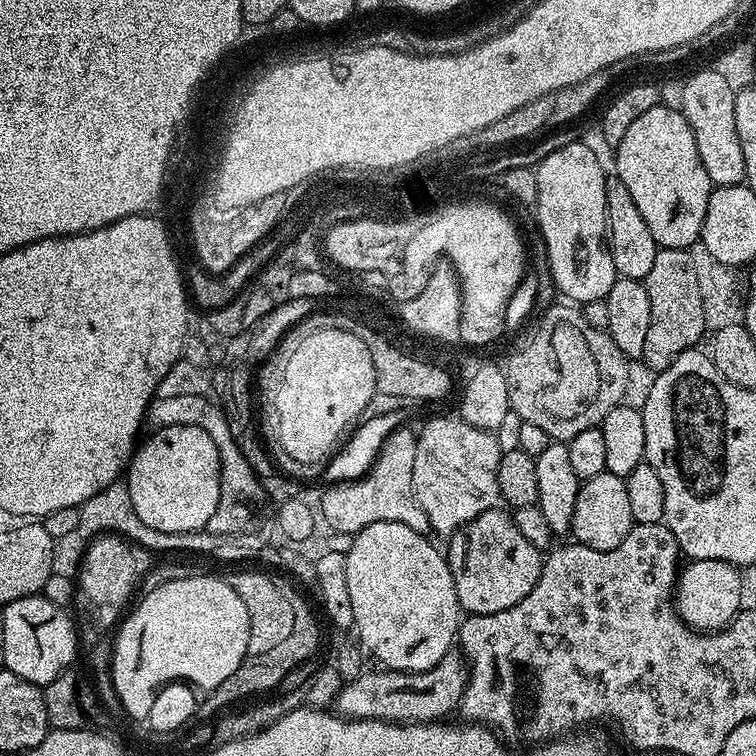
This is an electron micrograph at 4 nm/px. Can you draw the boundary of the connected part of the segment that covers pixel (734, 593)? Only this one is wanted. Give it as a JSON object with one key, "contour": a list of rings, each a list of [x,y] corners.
{"contour":[[[717,560],[685,563],[678,573],[674,593],[677,614],[698,632],[721,632],[742,611],[740,571],[737,565]]]}

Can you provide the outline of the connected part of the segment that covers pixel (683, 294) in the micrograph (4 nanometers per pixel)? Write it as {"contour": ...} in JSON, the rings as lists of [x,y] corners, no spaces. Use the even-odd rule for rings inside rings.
{"contour":[[[660,248],[654,258],[654,266],[650,266],[650,274],[643,281],[646,294],[650,294],[650,331],[646,333],[646,346],[642,362],[655,372],[666,370],[684,352],[691,352],[704,336],[704,328],[708,324],[704,313],[702,291],[698,288],[698,270],[695,269],[691,251],[682,248]]]}

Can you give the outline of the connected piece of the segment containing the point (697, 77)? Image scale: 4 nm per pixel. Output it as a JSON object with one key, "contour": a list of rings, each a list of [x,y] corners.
{"contour":[[[713,70],[696,72],[684,84],[684,93],[678,101],[686,122],[694,134],[694,142],[698,146],[698,158],[702,158],[702,166],[706,166],[706,174],[714,186],[730,186],[745,183],[746,158],[742,158],[742,142],[738,142],[738,126],[734,126],[734,98],[736,90]]]}

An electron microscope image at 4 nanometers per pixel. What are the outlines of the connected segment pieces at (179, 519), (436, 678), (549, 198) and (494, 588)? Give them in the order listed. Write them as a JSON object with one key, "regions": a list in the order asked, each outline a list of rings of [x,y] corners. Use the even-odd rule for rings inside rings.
{"regions":[[[[170,426],[152,432],[153,436],[141,446],[128,468],[126,485],[134,510],[146,525],[170,532],[198,532],[206,529],[210,516],[218,506],[220,462],[214,440],[195,426]]],[[[459,651],[447,652],[430,670],[421,672],[394,672],[364,670],[360,676],[347,681],[335,698],[334,708],[339,715],[350,720],[387,720],[389,724],[430,724],[443,721],[460,707],[460,698],[468,685],[468,665]]],[[[583,142],[567,144],[554,150],[554,154],[542,158],[542,162],[535,167],[538,178],[538,198],[534,205],[537,220],[535,223],[545,240],[548,255],[547,275],[556,283],[557,290],[564,295],[561,297],[580,306],[605,299],[610,294],[610,286],[614,286],[614,282],[618,279],[612,255],[608,253],[606,186],[604,185],[606,172],[600,167],[602,164],[597,157],[597,149]]],[[[497,506],[478,514],[470,522],[466,522],[447,537],[446,555],[448,565],[454,578],[454,590],[458,594],[458,602],[465,613],[473,616],[485,616],[486,614],[498,614],[498,610],[510,610],[510,606],[518,606],[530,590],[534,590],[534,582],[540,577],[540,565],[542,563],[541,549],[530,546],[525,536],[514,526],[512,512]]]]}

